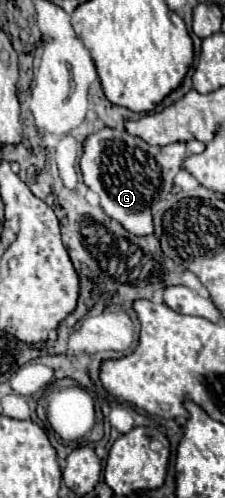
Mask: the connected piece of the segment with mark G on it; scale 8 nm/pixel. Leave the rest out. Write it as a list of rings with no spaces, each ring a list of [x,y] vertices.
[[[103,128],[85,140],[81,174],[85,184],[99,194],[101,208],[109,218],[117,220],[135,236],[149,236],[155,232],[151,204],[161,194],[161,190],[173,188],[173,178],[183,168],[185,156],[187,148],[183,142],[169,146],[149,146],[139,136],[131,136],[125,130]]]

